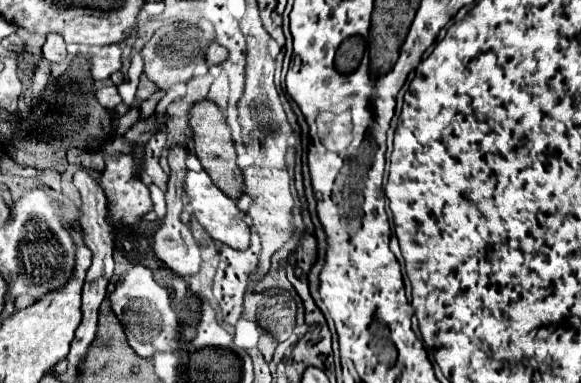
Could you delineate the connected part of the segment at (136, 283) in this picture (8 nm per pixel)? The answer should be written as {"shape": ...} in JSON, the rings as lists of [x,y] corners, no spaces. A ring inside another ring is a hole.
{"shape":[[[131,266],[123,278],[117,282],[115,290],[109,296],[111,308],[119,322],[127,328],[129,346],[143,358],[151,358],[155,350],[173,350],[179,336],[177,316],[171,308],[171,300],[165,288],[153,280],[153,272],[145,266]]]}

